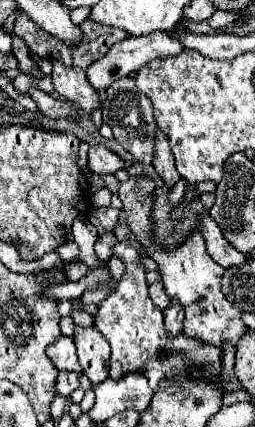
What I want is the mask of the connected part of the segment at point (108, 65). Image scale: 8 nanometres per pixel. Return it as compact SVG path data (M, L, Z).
M172 31L172 33L148 33L148 35L144 35L144 37L130 37L130 39L124 39L124 41L116 43L116 45L112 45L110 51L108 51L102 59L94 61L94 63L86 69L88 81L90 81L90 85L92 85L94 89L106 89L108 85L112 85L114 81L126 77L128 73L138 71L140 65L144 65L144 63L148 63L148 61L152 61L152 59L156 59L156 57L180 55L182 51L184 51L184 45L178 41L178 37L176 37L174 31Z

